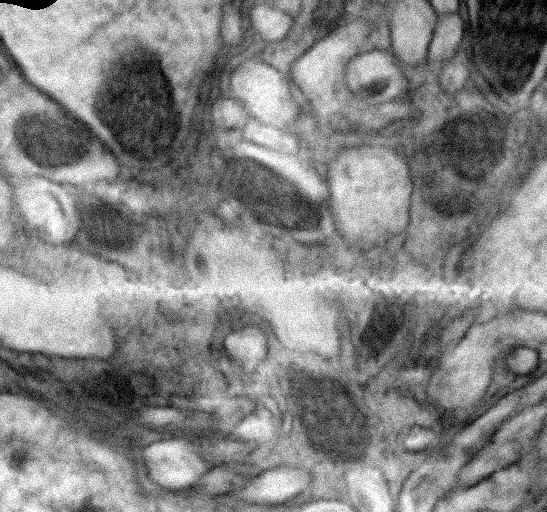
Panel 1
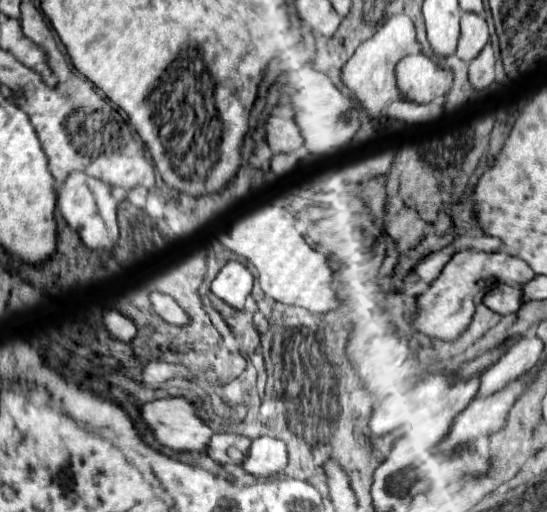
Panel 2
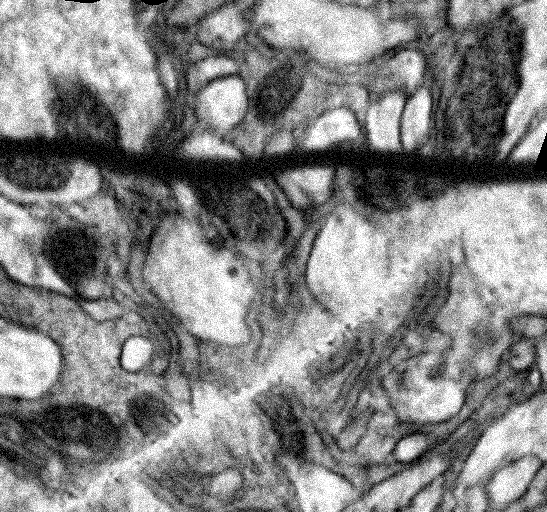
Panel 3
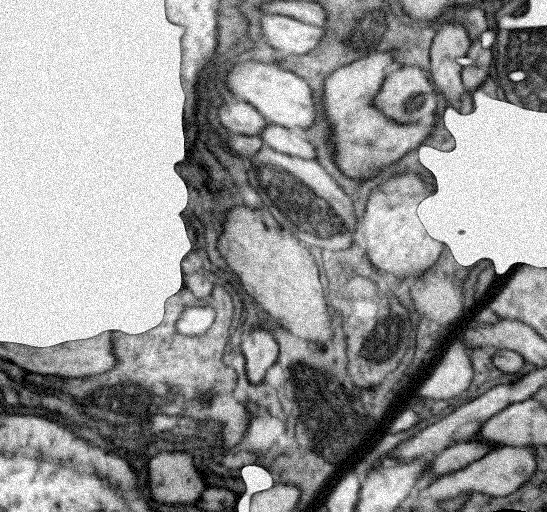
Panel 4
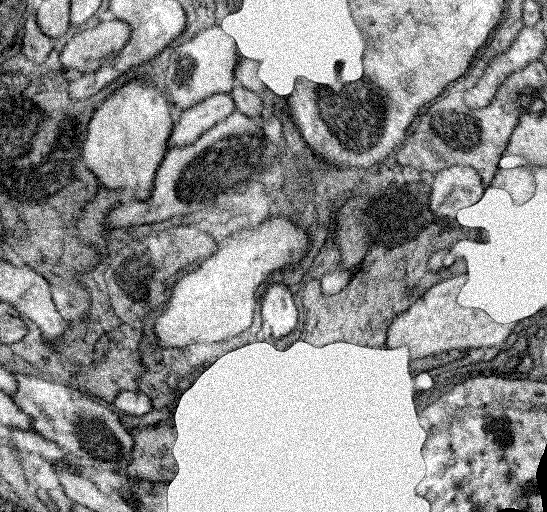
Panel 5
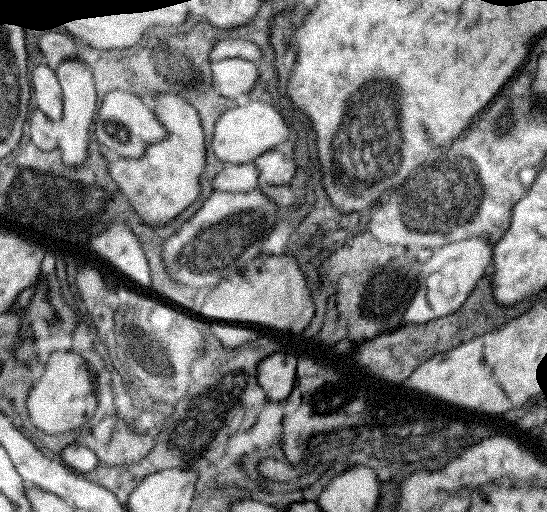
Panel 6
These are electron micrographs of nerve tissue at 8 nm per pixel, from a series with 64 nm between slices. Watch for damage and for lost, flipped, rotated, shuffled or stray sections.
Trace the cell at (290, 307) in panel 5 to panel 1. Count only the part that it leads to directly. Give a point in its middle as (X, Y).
(249, 346)

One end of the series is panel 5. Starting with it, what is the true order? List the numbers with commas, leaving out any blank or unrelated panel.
5, 2, 1, 4, 6, 3

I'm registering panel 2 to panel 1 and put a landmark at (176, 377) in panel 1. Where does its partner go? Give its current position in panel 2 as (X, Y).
(163, 325)

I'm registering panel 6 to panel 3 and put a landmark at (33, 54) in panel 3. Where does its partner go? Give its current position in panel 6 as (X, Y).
(424, 42)

